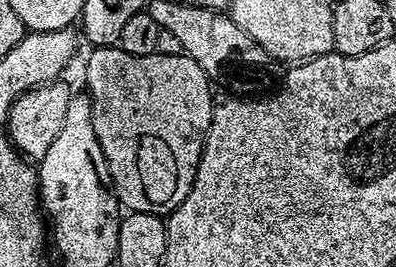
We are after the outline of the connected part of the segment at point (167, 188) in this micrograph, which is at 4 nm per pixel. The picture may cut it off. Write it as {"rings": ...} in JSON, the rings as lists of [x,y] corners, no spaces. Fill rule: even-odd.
{"rings":[[[100,46],[89,51],[90,59],[86,62],[86,86],[88,97],[94,103],[94,127],[96,136],[100,140],[100,148],[108,160],[110,169],[110,181],[114,183],[114,192],[118,196],[118,201],[127,211],[144,212],[145,214],[157,214],[159,216],[169,215],[188,196],[188,192],[194,183],[194,173],[198,167],[198,162],[202,159],[202,144],[206,141],[206,133],[210,127],[210,121],[214,115],[215,95],[210,95],[211,79],[194,60],[186,53],[176,56],[164,56],[160,53],[149,54],[141,58],[132,56],[124,52],[121,48],[114,46]]]}

